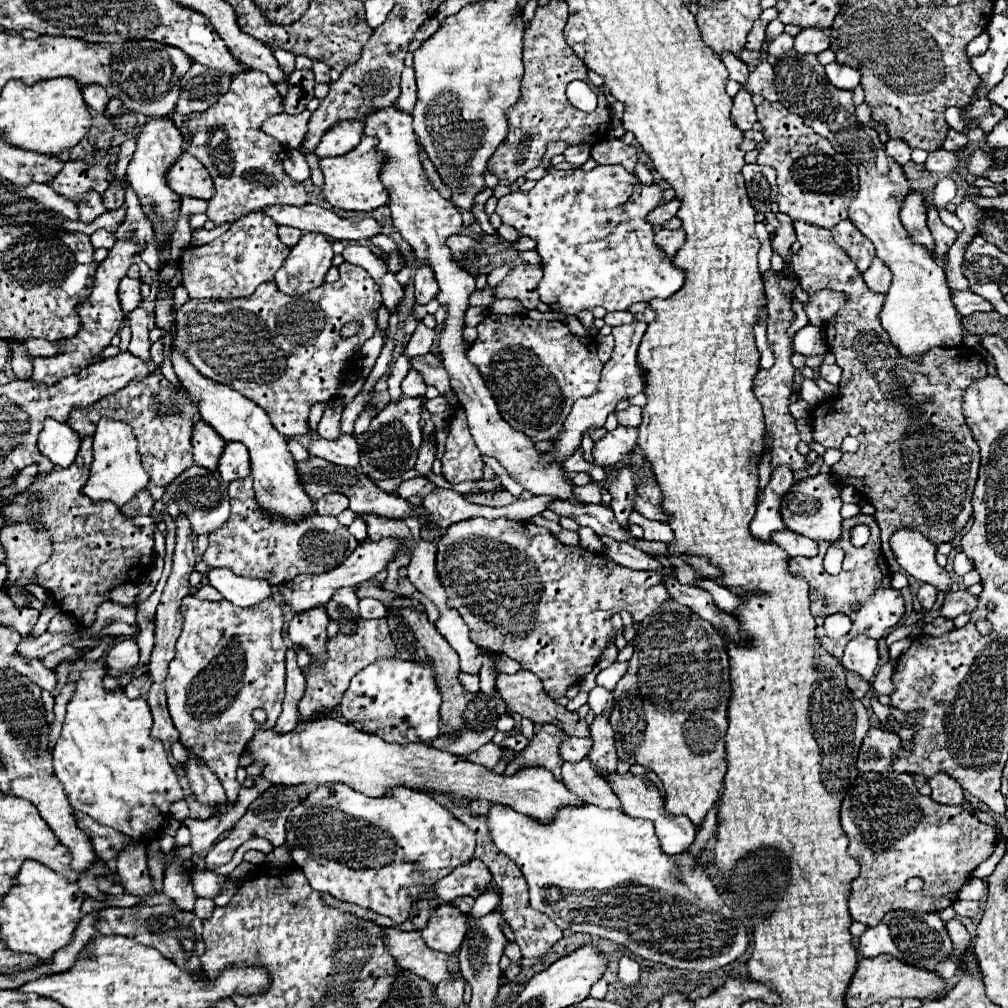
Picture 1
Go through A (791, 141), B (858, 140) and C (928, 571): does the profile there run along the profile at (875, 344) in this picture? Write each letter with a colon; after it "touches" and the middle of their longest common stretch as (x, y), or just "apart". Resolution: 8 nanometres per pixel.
A: touches (812, 224)
B: touches (895, 345)
C: touches (911, 529)

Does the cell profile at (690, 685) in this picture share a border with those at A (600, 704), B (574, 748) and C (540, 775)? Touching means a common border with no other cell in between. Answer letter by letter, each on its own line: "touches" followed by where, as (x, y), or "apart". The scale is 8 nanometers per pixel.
A: touches (614, 703)
B: apart
C: apart

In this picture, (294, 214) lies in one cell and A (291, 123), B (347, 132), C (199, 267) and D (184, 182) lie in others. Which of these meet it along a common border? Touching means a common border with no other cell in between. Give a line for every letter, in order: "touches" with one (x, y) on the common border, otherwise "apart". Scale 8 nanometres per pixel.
A: apart
B: apart
C: touches (271, 218)
D: apart

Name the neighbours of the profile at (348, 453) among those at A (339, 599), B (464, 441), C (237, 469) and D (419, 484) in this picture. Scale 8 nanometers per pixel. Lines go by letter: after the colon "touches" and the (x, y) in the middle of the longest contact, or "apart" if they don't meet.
A: apart
B: apart
C: apart
D: apart

